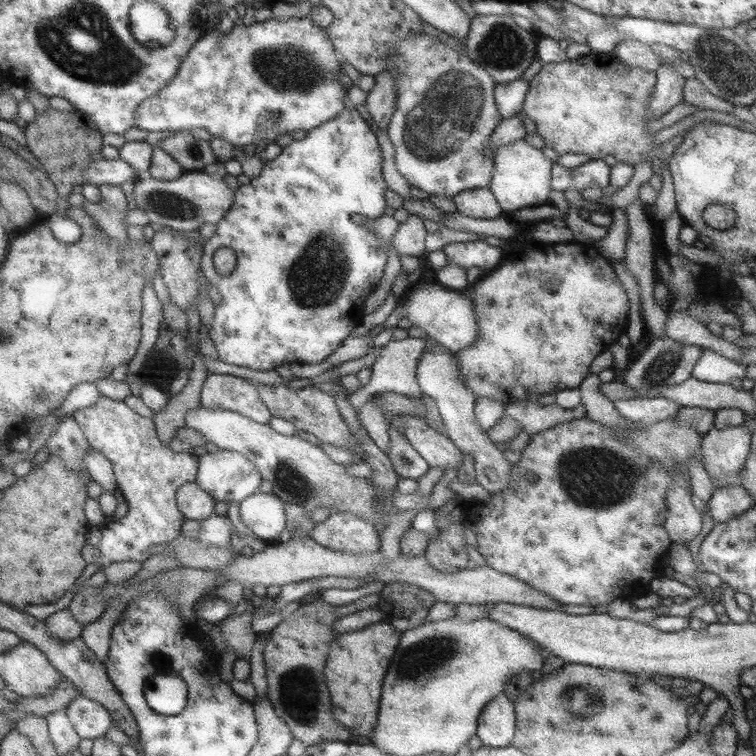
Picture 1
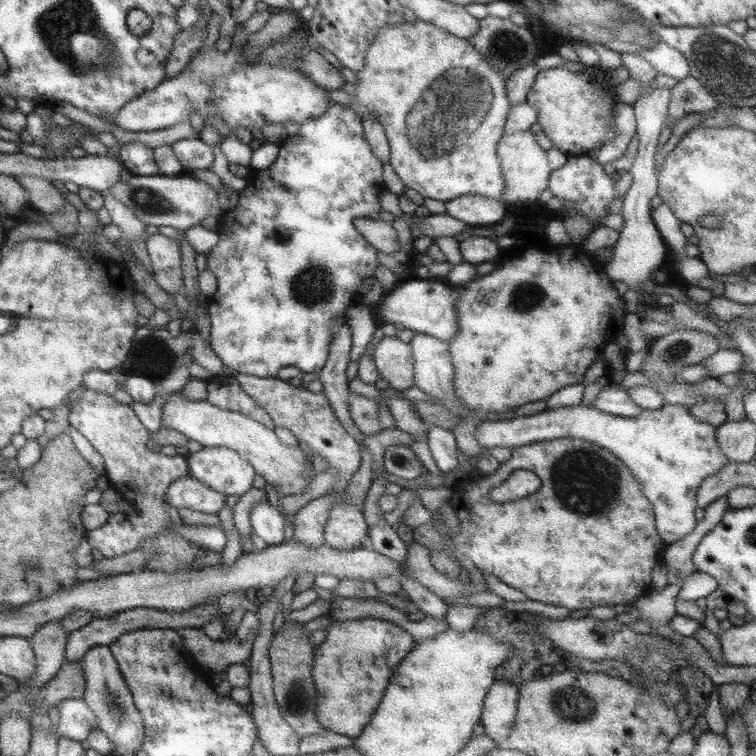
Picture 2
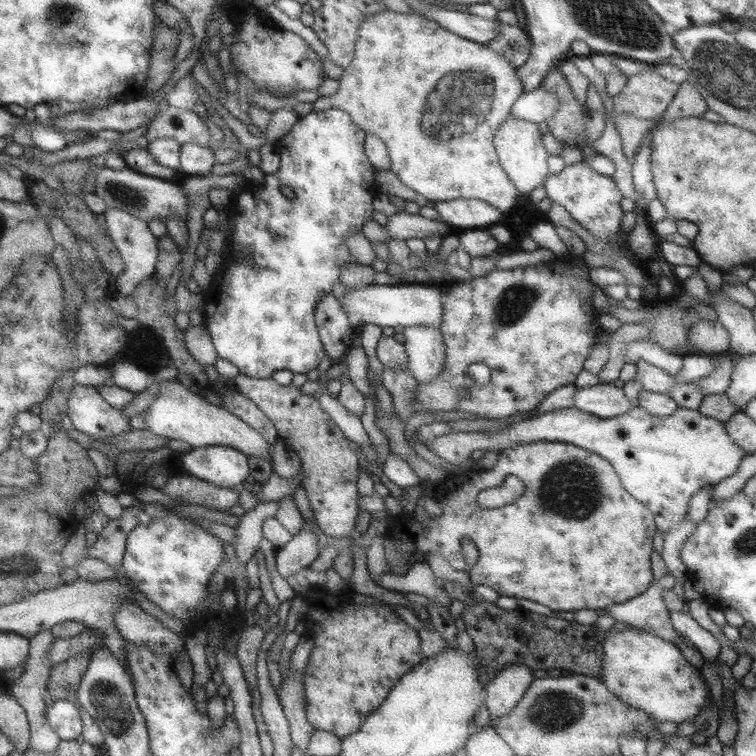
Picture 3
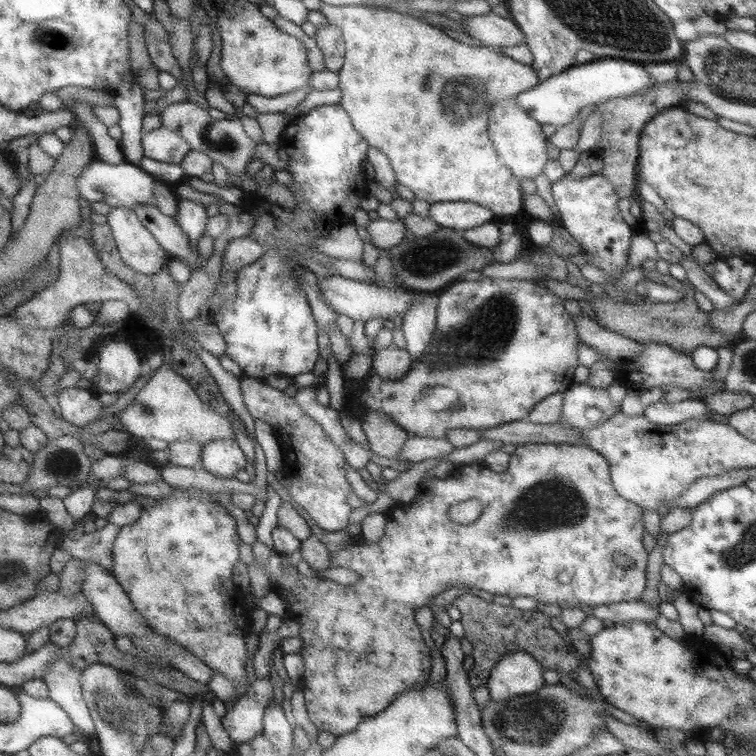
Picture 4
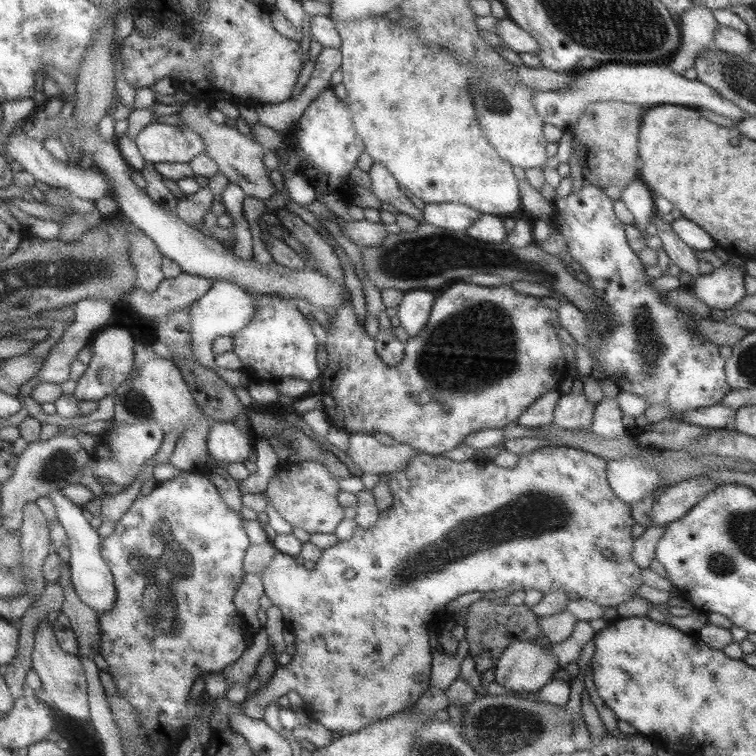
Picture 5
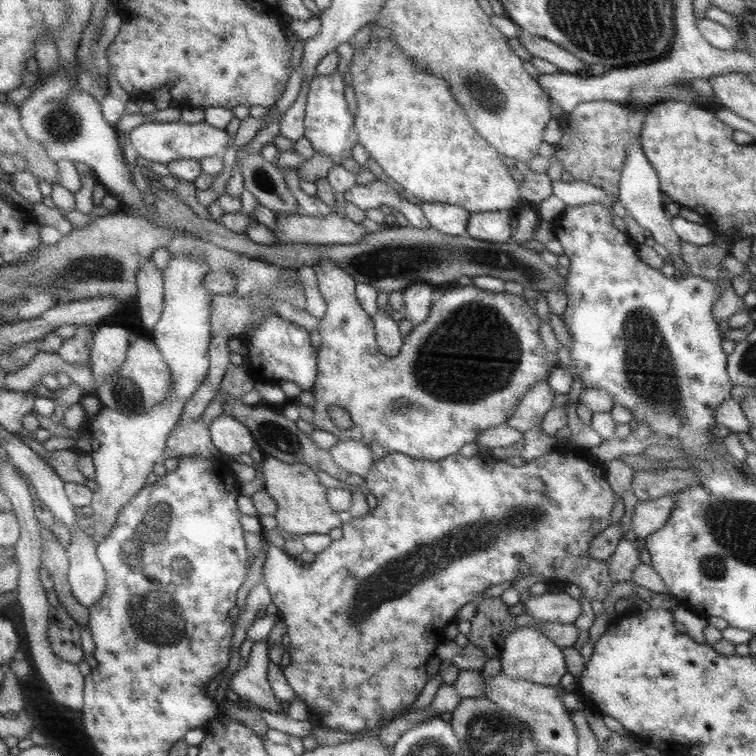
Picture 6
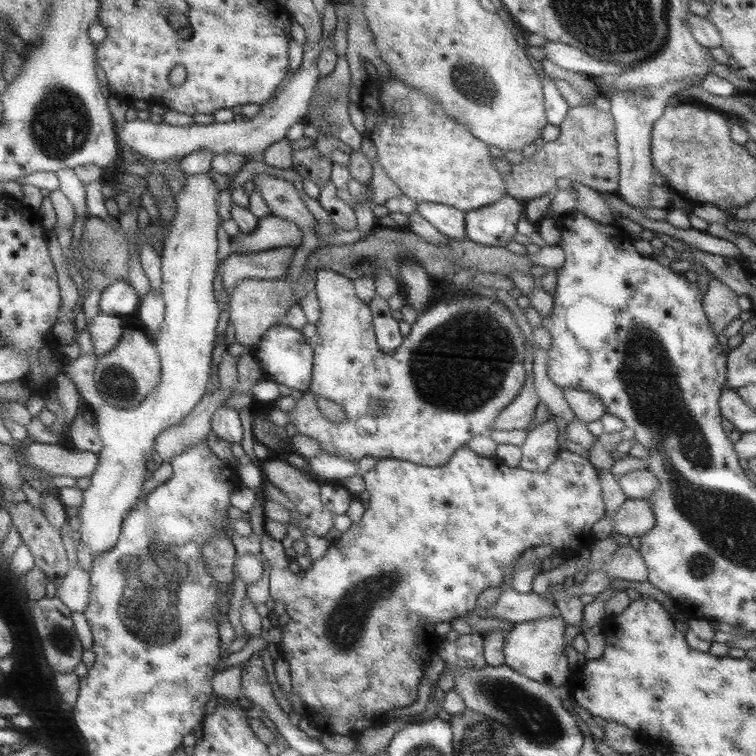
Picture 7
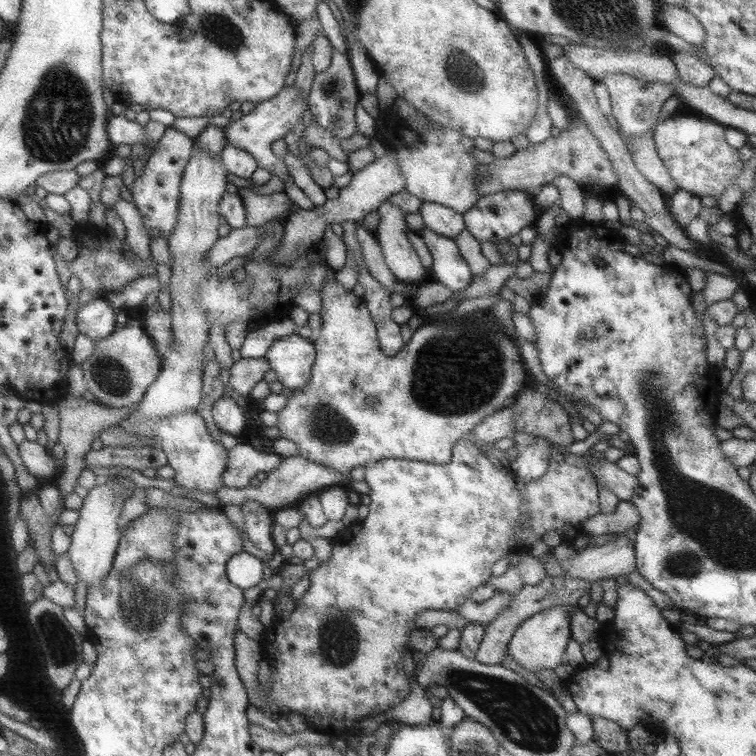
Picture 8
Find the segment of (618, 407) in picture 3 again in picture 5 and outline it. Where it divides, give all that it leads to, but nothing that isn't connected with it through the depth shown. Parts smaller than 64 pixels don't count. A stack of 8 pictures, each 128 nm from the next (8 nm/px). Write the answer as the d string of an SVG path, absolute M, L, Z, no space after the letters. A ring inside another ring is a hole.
M570 392L563 394L554 409L554 420L562 428L579 430L579 428L591 428L594 420L594 404L588 402L584 393Z

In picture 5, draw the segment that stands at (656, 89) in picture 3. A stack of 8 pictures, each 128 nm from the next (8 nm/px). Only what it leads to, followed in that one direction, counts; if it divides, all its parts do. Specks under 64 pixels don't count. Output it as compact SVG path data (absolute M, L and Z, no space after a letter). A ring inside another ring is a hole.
M620 101L592 102L581 119L567 128L574 133L572 156L576 155L585 183L594 184L613 202L639 174L639 126L648 106Z

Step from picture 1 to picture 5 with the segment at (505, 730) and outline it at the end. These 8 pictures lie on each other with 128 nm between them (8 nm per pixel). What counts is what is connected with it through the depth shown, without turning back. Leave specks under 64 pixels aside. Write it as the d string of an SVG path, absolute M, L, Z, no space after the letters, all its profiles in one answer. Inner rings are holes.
M520 640L506 647L495 668L495 683L508 690L513 690L517 695L532 695L534 691L544 688L548 682L554 680L555 673L562 669L558 665L558 659L552 655L551 648Z

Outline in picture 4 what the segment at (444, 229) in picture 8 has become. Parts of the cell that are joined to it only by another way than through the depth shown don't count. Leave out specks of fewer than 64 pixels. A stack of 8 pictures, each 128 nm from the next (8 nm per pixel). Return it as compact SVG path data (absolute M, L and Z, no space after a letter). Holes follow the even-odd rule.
M463 201L430 203L429 214L440 226L461 231L482 226L497 216L486 206Z

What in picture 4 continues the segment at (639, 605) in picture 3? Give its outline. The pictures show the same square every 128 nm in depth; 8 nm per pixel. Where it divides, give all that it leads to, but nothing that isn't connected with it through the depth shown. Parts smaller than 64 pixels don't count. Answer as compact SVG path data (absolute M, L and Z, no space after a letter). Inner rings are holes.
M620 602L613 605L599 605L591 607L591 616L600 620L611 620L613 623L644 622L655 625L654 621L660 615L660 610L646 608L644 602Z

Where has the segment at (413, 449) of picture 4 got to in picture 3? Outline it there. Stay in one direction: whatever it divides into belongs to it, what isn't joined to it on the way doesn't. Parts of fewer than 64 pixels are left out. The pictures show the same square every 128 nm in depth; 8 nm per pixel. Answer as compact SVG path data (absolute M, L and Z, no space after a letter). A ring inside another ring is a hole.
M568 407L533 415L491 433L455 431L431 438L424 444L458 470L475 450L501 450L539 440L573 444L610 461L624 490L650 509L657 530L664 535L684 524L690 499L698 490L734 474L740 461L748 455L730 438L725 423L704 416L698 409L684 407L678 407L668 416L653 415L642 407L632 407L624 414L604 418Z

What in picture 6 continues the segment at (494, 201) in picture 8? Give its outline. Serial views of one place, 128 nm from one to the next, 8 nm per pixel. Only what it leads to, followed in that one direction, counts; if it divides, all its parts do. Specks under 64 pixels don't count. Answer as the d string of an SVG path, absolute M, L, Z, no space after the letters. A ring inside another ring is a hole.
M507 208L496 212L471 213L467 235L483 241L503 243L511 240L510 220L519 208Z

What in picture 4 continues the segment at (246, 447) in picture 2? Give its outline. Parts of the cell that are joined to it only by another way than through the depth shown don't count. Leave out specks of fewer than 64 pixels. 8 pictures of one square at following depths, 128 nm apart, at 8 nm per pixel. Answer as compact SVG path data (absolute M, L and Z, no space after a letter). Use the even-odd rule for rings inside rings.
M172 367L158 368L136 394L132 404L122 410L120 422L138 439L156 438L174 441L193 440L202 445L215 438L237 438L231 416L220 414L196 395L195 390Z

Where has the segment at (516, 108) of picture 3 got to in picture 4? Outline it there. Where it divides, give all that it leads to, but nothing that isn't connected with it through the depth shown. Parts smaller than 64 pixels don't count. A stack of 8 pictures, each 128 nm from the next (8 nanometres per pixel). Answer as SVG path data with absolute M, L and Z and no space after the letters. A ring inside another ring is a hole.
M602 58L596 62L579 63L567 68L564 72L521 92L515 99L517 105L540 122L540 125L551 124L558 128L570 124L574 115L588 105L598 105L611 98L645 93L654 83L656 80L644 72L641 63Z

